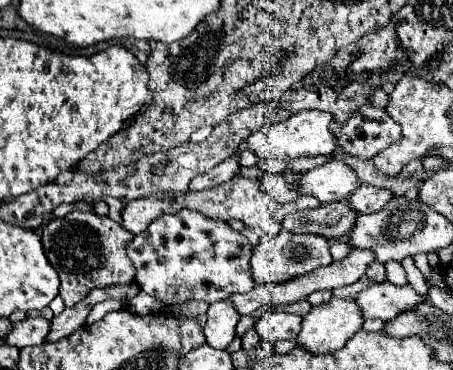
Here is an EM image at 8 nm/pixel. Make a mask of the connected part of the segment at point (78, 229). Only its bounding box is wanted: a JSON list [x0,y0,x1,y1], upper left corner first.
[41,211,135,307]

